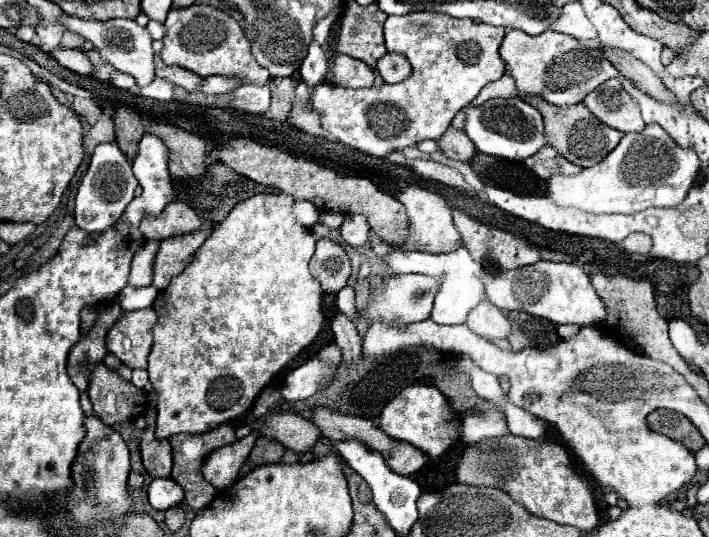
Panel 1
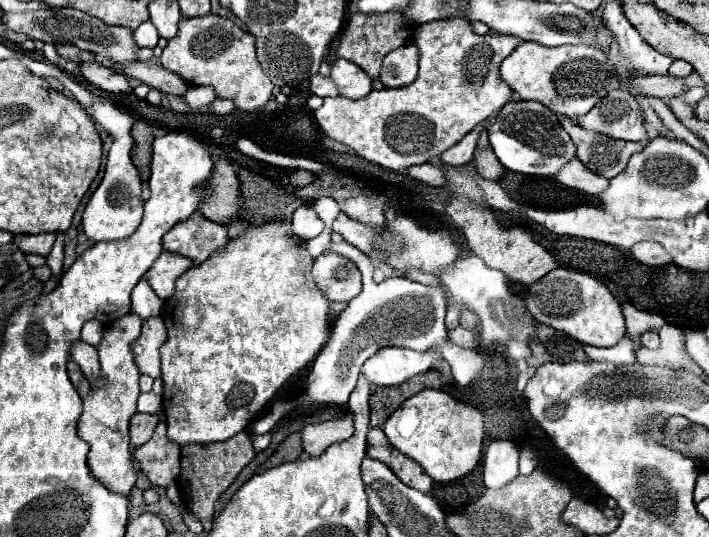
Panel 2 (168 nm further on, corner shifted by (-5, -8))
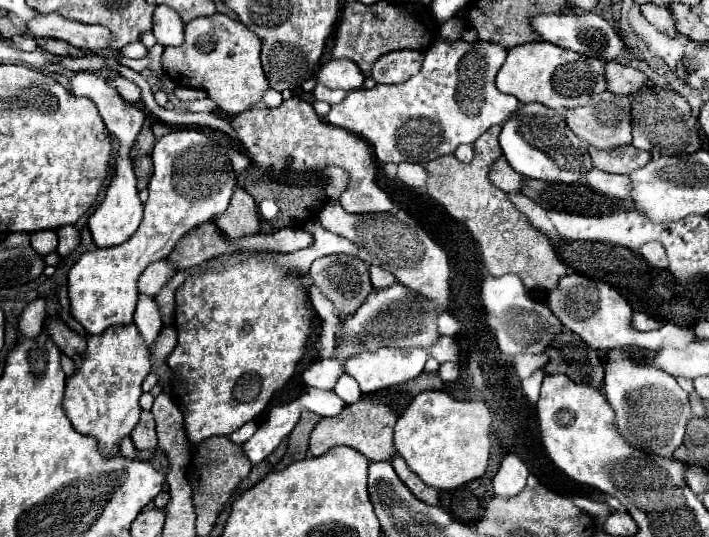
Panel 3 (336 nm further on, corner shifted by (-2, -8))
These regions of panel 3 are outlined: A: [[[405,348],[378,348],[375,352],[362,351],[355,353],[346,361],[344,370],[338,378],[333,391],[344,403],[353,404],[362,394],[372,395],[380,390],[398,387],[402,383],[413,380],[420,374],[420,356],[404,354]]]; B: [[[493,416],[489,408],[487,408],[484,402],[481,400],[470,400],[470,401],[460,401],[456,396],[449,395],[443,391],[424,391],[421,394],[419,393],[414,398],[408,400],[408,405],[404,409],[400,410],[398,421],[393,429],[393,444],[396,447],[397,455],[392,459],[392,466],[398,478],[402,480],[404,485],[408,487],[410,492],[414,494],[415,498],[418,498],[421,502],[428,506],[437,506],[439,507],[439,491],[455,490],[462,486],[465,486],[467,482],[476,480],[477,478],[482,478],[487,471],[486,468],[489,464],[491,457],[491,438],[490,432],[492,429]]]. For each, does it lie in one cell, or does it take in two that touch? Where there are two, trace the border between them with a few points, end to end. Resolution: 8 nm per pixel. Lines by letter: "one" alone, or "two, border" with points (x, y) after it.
A: two, border (344, 369), (354, 381), (363, 393)
B: two, border (397, 455), (426, 484), (439, 490)

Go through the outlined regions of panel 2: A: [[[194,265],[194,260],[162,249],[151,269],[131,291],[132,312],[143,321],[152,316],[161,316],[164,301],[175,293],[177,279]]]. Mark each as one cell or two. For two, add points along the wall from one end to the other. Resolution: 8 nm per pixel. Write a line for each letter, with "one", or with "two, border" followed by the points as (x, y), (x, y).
A: two, border (145, 277), (150, 287), (164, 300)

